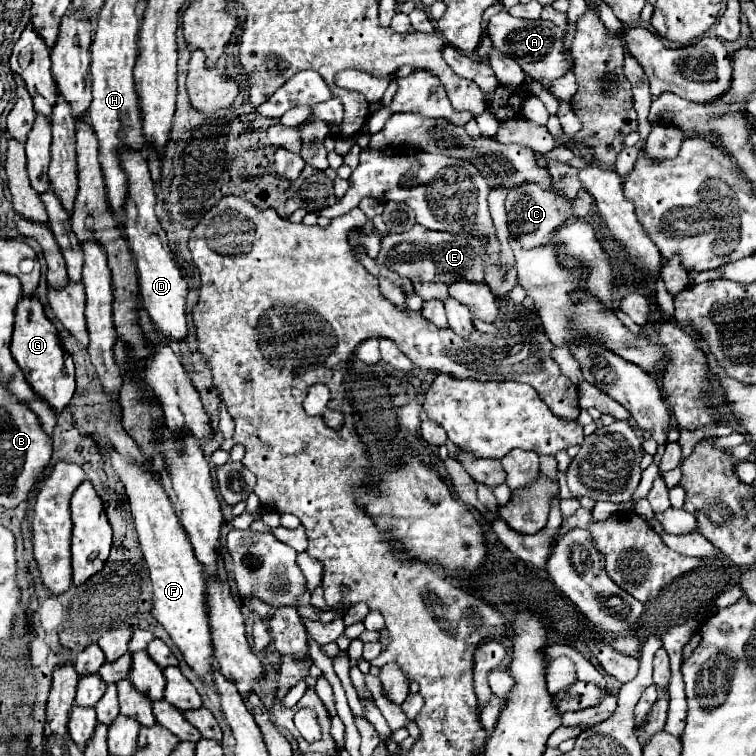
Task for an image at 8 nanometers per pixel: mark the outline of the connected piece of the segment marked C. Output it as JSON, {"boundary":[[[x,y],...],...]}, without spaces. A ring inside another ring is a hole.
{"boundary":[[[525,182],[523,186],[517,186],[513,190],[509,190],[507,194],[507,222],[509,228],[513,232],[513,236],[519,240],[519,244],[523,244],[525,248],[535,248],[543,242],[549,242],[553,232],[563,226],[563,222],[567,218],[583,218],[587,216],[587,212],[591,210],[591,202],[593,198],[585,192],[579,190],[579,194],[575,198],[567,198],[565,194],[557,192],[557,190],[543,190],[539,184],[533,182]]]}

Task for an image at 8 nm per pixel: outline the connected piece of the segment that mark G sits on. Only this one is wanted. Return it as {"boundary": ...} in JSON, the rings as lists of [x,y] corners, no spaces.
{"boundary":[[[37,296],[21,298],[15,310],[14,330],[10,345],[11,354],[25,372],[27,382],[55,412],[61,412],[75,392],[75,368],[71,356],[59,342],[57,328],[45,316],[43,304]]]}

